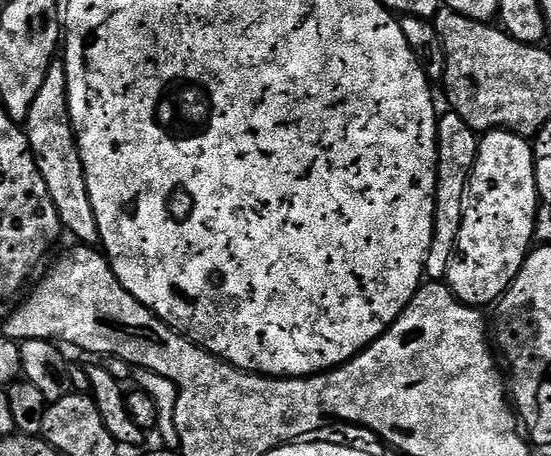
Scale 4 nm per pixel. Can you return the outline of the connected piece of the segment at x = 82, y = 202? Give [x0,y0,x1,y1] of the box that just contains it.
[27,62,98,246]

